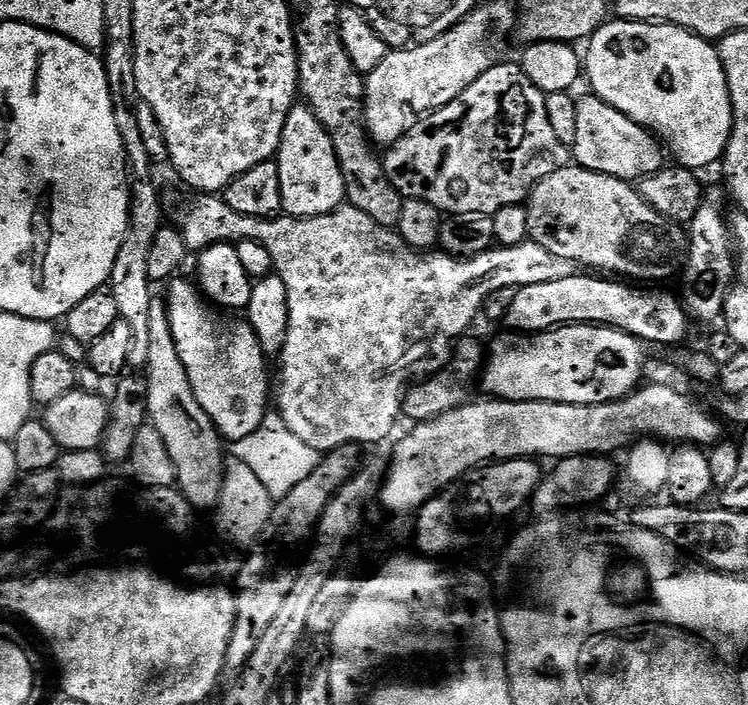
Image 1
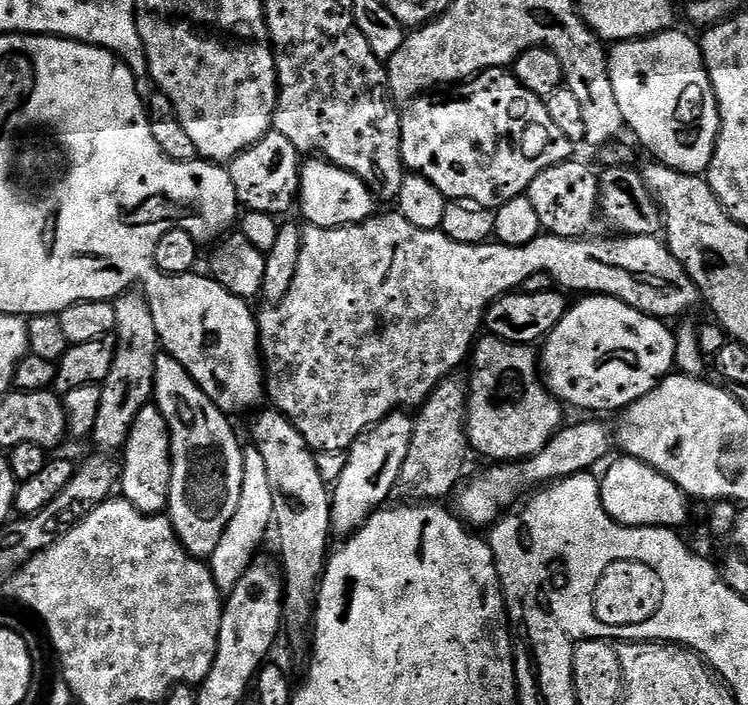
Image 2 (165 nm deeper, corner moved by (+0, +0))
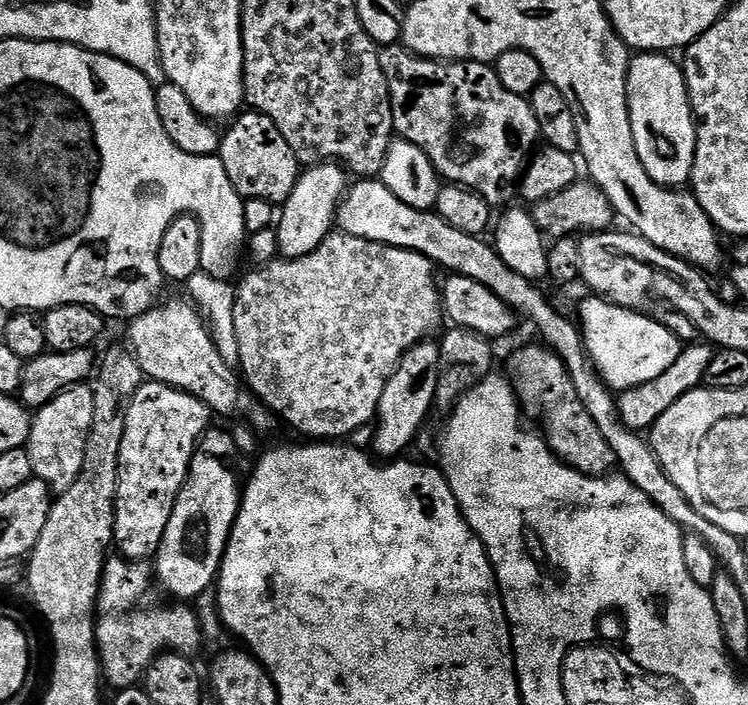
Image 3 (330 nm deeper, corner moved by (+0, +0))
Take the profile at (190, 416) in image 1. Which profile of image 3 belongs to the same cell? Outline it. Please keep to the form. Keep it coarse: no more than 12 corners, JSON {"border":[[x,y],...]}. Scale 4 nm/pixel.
{"border":[[205,432],[154,557],[180,602],[215,585],[240,513],[228,432]]}

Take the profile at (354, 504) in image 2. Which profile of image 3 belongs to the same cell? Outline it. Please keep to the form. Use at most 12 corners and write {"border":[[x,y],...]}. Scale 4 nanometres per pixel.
{"border":[[440,346],[404,352],[378,402],[370,445],[403,457],[434,412]]}

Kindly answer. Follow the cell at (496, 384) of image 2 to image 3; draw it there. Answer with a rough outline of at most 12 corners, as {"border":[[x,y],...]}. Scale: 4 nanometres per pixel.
{"border":[[551,348],[518,349],[508,380],[552,453],[583,476],[617,467]]}

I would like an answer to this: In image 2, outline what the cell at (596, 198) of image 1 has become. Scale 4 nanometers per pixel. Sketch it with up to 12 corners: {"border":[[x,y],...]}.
{"border":[[579,159],[542,170],[526,193],[549,236],[584,238],[600,182]]}

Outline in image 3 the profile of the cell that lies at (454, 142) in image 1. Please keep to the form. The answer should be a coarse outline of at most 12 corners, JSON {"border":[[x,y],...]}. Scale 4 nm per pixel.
{"border":[[380,48],[392,127],[493,206],[541,139],[478,60]]}

